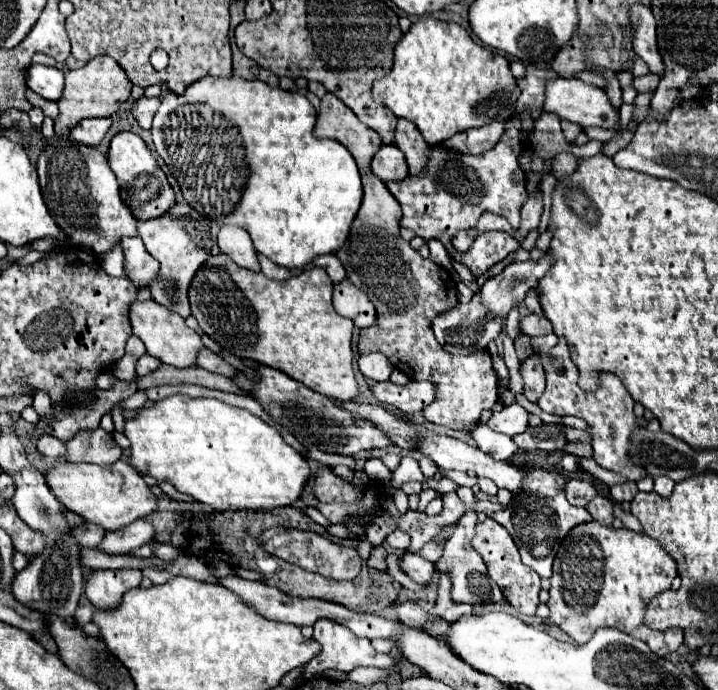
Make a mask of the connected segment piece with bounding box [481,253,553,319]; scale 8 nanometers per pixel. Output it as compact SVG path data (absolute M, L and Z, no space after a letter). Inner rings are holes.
M547 253L541 261L517 261L507 265L497 277L491 277L481 287L481 305L487 309L485 319L505 319L511 307L521 303L525 293L537 285L537 279L545 275L551 261L553 257Z

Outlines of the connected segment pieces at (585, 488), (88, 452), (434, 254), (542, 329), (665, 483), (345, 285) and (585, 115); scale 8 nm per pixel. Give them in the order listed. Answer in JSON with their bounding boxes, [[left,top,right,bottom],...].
[[565,477,597,507],[65,427,121,465],[427,239,455,273],[521,315,551,337],[655,475,675,497],[333,279,377,327],[543,77,619,129]]

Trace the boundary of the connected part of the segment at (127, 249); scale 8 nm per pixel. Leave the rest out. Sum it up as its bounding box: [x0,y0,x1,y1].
[121,235,159,287]

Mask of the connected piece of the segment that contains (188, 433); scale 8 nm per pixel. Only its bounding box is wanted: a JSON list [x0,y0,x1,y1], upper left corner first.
[125,395,309,509]

